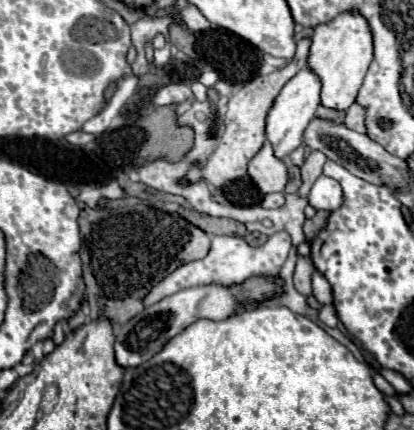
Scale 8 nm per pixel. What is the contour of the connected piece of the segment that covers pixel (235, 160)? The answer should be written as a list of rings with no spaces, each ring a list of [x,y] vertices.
[[[302,39],[298,43],[298,49],[296,49],[296,55],[294,59],[267,75],[256,75],[252,81],[246,83],[237,83],[238,91],[236,95],[228,101],[228,111],[226,111],[226,131],[222,135],[222,141],[218,145],[218,149],[214,151],[214,155],[210,157],[208,165],[204,169],[198,169],[194,167],[190,173],[188,173],[188,181],[198,181],[200,177],[206,179],[208,185],[214,185],[214,187],[222,187],[226,185],[228,181],[236,181],[240,177],[246,175],[246,165],[248,161],[258,153],[258,149],[264,145],[264,121],[266,121],[266,113],[268,109],[272,107],[274,103],[274,97],[278,95],[278,91],[284,87],[286,81],[290,81],[300,69],[306,67],[306,55],[308,55],[308,47],[310,47],[310,41],[308,39]]]

